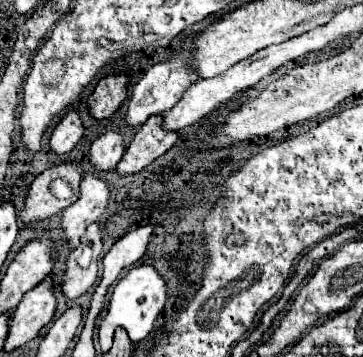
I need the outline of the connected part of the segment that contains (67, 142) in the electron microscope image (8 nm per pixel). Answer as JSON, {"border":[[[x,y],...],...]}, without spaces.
{"border":[[[68,112],[62,122],[54,128],[52,138],[50,138],[50,148],[54,154],[68,154],[82,138],[84,126],[80,122],[78,112]]]}

